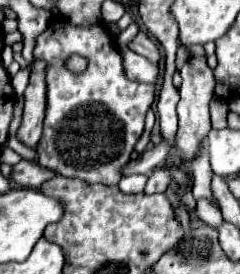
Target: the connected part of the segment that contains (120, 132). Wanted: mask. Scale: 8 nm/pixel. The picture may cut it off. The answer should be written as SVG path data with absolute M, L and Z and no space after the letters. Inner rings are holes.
M52 16L50 22L46 32L36 38L34 48L36 58L48 62L48 108L44 134L36 148L38 162L60 176L116 186L122 178L120 166L130 160L134 144L144 130L144 116L154 102L154 84L132 82L124 76L118 44L106 34L104 24L78 28L58 16ZM70 54L92 54L84 74L72 74L64 68L64 60Z

